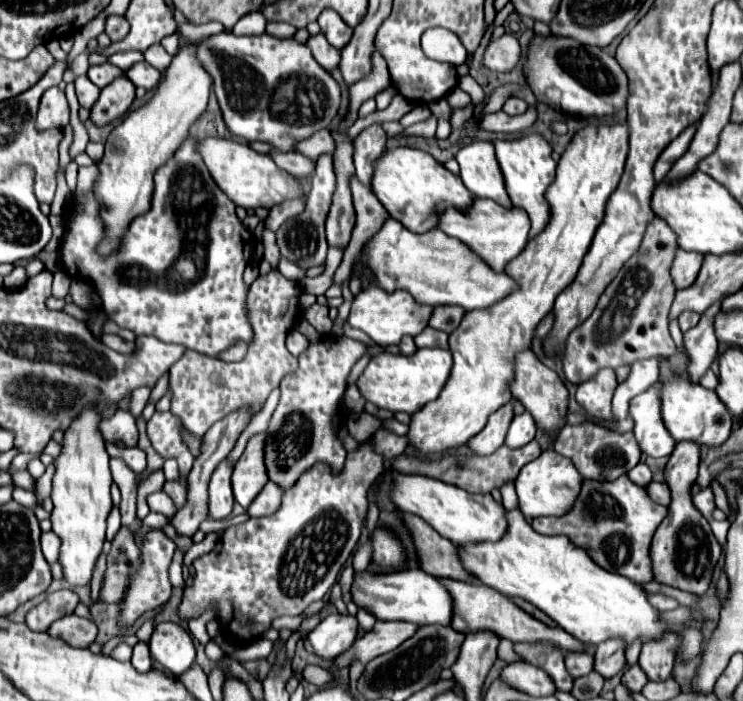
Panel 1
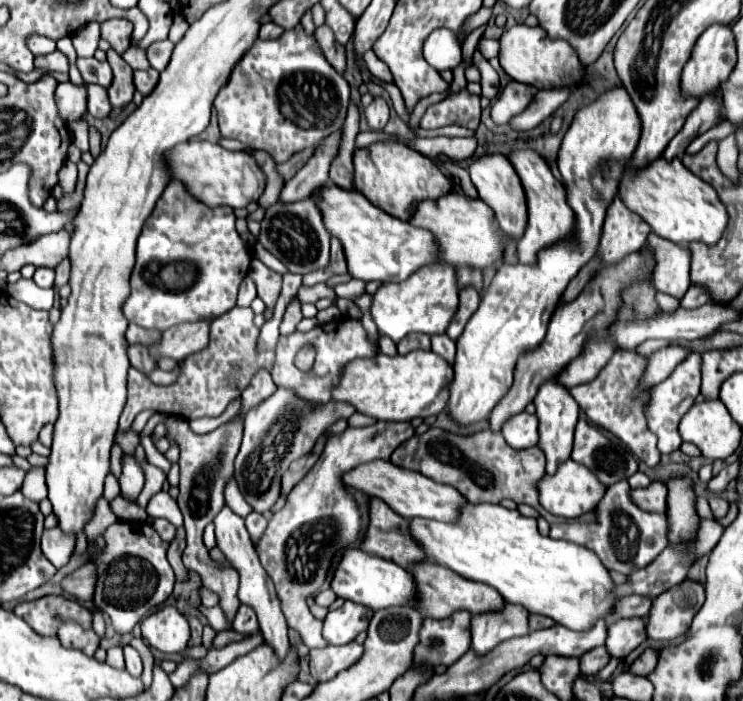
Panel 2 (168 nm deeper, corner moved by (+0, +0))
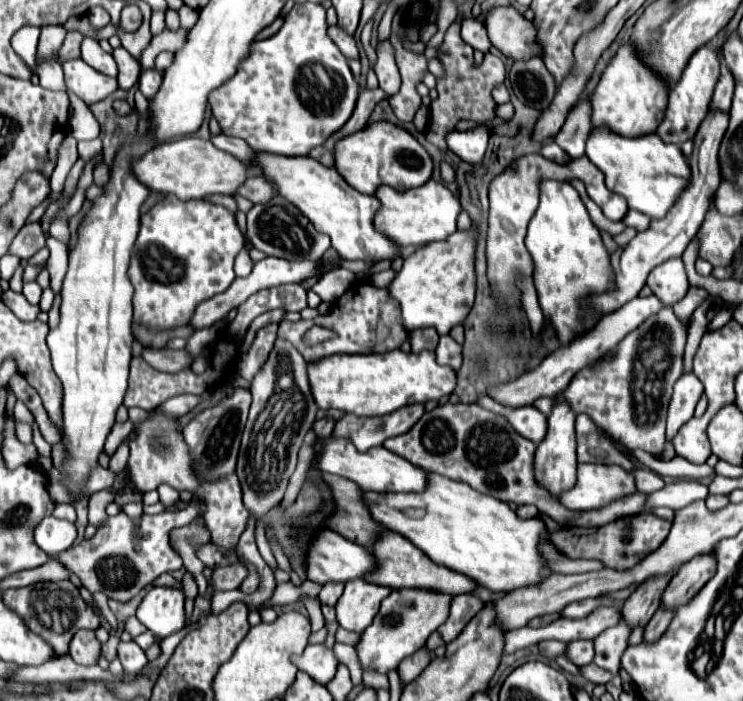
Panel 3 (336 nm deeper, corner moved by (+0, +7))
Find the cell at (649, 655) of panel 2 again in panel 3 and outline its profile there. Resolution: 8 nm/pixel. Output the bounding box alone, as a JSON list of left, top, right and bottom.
[645,608,673,642]

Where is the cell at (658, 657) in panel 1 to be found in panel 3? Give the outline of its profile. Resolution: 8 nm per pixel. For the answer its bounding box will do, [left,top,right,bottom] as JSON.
[663,552,717,610]

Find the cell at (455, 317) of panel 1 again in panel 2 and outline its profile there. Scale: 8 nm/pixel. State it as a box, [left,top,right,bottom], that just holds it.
[445,287,479,341]

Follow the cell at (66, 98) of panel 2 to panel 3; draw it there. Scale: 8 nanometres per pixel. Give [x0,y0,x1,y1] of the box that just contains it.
[63,58,119,104]

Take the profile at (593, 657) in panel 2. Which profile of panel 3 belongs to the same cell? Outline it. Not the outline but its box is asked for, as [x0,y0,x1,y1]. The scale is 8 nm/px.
[595,622,631,674]

